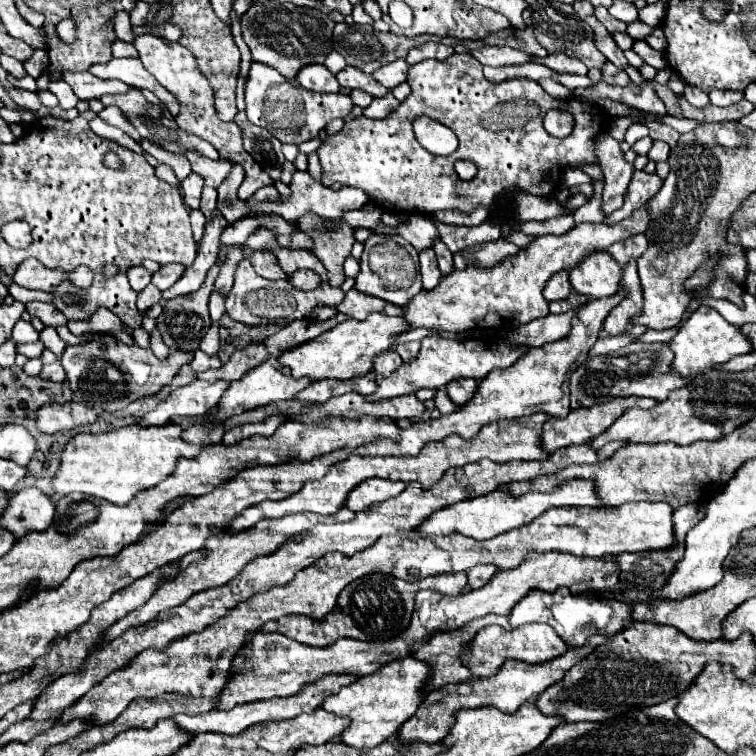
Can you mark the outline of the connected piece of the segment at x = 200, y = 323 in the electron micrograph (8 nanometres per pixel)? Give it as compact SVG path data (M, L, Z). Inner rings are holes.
M215 263L207 277L205 277L205 283L201 285L199 291L187 295L187 297L175 297L175 299L169 299L167 305L163 307L163 313L157 317L157 331L161 333L165 345L171 349L171 351L195 351L199 349L199 343L201 343L201 337L205 337L205 329L209 329L211 325L211 319L209 319L209 309L207 309L207 301L209 301L209 295L211 295L211 289L213 289L213 283L215 283L215 277L219 275L221 271L221 263Z

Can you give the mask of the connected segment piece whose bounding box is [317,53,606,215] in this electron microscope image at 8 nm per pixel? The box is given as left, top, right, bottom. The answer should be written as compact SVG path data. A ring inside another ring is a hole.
M463 53L451 55L445 61L425 59L409 67L407 83L411 85L411 95L385 119L365 119L355 117L345 123L345 127L335 133L327 135L317 151L321 167L323 167L323 185L351 185L359 187L367 193L367 197L379 205L391 207L393 213L399 211L419 211L419 213L435 213L439 209L459 209L459 211L473 211L477 205L493 207L495 199L501 195L509 195L513 191L527 191L533 195L551 195L559 187L559 173L565 167L575 167L581 163L595 163L593 155L593 141L604 131L605 114L593 105L575 99L553 99L549 97L537 81L531 79L511 79L503 83L491 83L483 77L483 65ZM551 109L563 109L573 115L573 133L557 139L551 137L543 127L543 117ZM421 115L427 115L443 125L447 125L459 139L459 147L455 153L447 157L435 157L427 149L423 149L415 135L413 135L413 121ZM467 159L477 165L477 175L471 181L461 181L455 173L455 161Z

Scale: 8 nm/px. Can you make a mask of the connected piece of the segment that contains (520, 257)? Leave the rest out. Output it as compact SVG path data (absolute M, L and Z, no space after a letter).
M639 207L631 217L605 225L605 223L577 223L569 233L563 235L541 235L535 237L527 247L519 249L517 257L507 257L497 267L465 267L453 271L441 279L431 291L421 291L411 299L405 309L405 319L411 327L427 327L441 331L465 333L471 329L497 329L503 325L523 325L537 317L549 315L549 303L541 291L545 283L561 269L573 269L581 259L593 251L605 251L611 243L627 239L635 233L643 233L649 227L647 207Z

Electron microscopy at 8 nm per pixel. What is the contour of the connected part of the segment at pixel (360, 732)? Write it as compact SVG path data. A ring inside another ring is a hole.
M413 657L391 661L389 665L383 665L377 673L359 677L347 687L341 687L339 693L329 695L323 701L323 709L335 715L349 717L349 727L337 735L337 741L355 747L355 749L371 749L379 743L387 741L391 735L399 731L399 727L415 715L423 695L421 687L425 685L425 679L429 677L429 667L423 661L417 661Z

